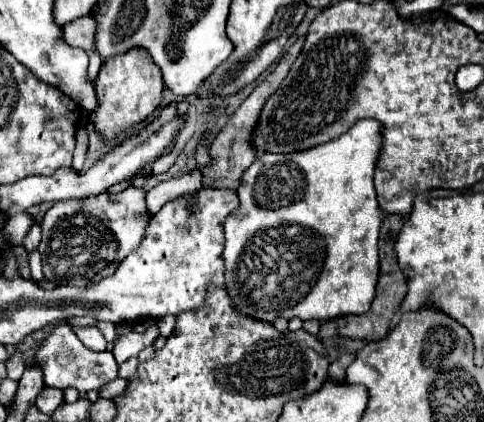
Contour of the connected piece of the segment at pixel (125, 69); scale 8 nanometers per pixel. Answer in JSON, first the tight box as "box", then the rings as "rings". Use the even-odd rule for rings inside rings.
{"box":[95,49,163,139],"rings":[[[129,49],[127,53],[115,55],[111,57],[111,61],[103,63],[95,81],[95,91],[99,99],[99,107],[95,111],[95,129],[101,137],[111,139],[131,125],[143,121],[159,107],[163,77],[145,49]]]}

